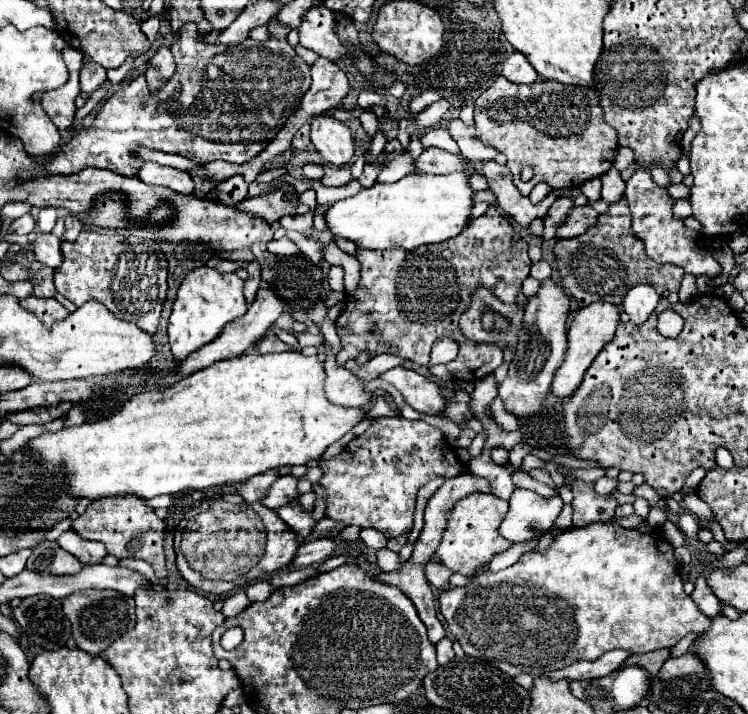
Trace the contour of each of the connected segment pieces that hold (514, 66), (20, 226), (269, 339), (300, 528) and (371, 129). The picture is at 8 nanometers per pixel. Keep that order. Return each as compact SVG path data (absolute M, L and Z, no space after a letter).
M513 52L505 64L503 64L503 76L517 84L531 84L539 78L537 70L527 62L527 58L521 52Z
M25 214L23 218L15 220L9 226L9 232L13 232L13 234L29 234L29 232L33 232L33 228L35 228L35 220L31 218L31 214Z
M265 336L265 338L261 338L255 348L259 350L259 354L269 354L269 352L283 352L283 350L287 350L287 346L285 346L283 342L279 342L277 336Z
M289 502L289 506L283 506L277 510L279 518L297 534L297 542L305 542L311 536L311 530L315 526L313 514L305 512L299 502Z
M363 112L361 114L361 126L367 132L367 138L373 140L377 134L377 116L373 112Z

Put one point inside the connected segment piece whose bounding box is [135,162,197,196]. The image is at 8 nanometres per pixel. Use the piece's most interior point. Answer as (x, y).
(152, 173)

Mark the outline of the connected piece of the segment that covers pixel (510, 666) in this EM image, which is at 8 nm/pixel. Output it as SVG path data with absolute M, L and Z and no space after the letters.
M593 522L581 528L571 528L563 534L559 534L553 544L549 548L545 548L543 552L533 550L527 552L519 558L519 562L515 562L513 566L499 570L499 572L483 572L479 576L475 576L469 586L461 586L461 588L451 588L444 591L439 597L439 610L447 622L447 628L453 632L453 636L459 640L461 648L465 650L465 654L475 656L479 660L489 662L491 666L503 670L509 676L517 676L521 672L539 676L543 672L551 672L551 670L561 670L573 662L579 660L595 660L599 656L603 656L609 650L615 648L623 648L623 650L631 650L631 654L639 654L639 652L653 652L653 650L661 650L661 648L671 648L675 646L685 634L693 632L693 634L701 634L705 630L709 630L711 626L711 618L707 618L697 604L691 600L691 596L685 594L683 590L683 580L679 576L679 562L673 556L673 546L663 538L663 534L659 536L657 532L653 534L641 534L637 530L627 530L621 528L617 524L609 524L609 522Z

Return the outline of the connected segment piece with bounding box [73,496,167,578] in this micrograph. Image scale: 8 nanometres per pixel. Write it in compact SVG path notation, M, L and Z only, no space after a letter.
M115 496L115 498L101 498L93 500L87 510L73 520L73 530L85 540L103 542L107 552L117 558L139 558L153 566L157 578L167 576L165 568L165 552L163 552L163 536L165 536L165 522L155 516L151 508L137 496Z

